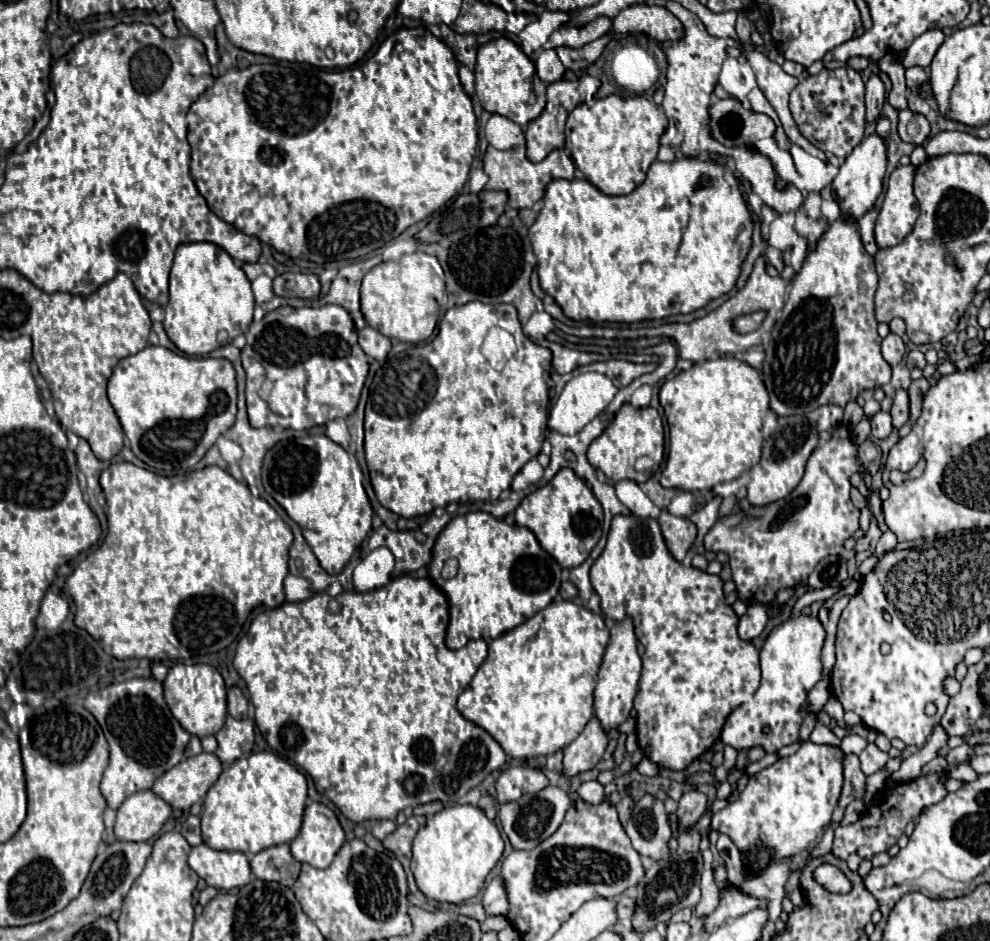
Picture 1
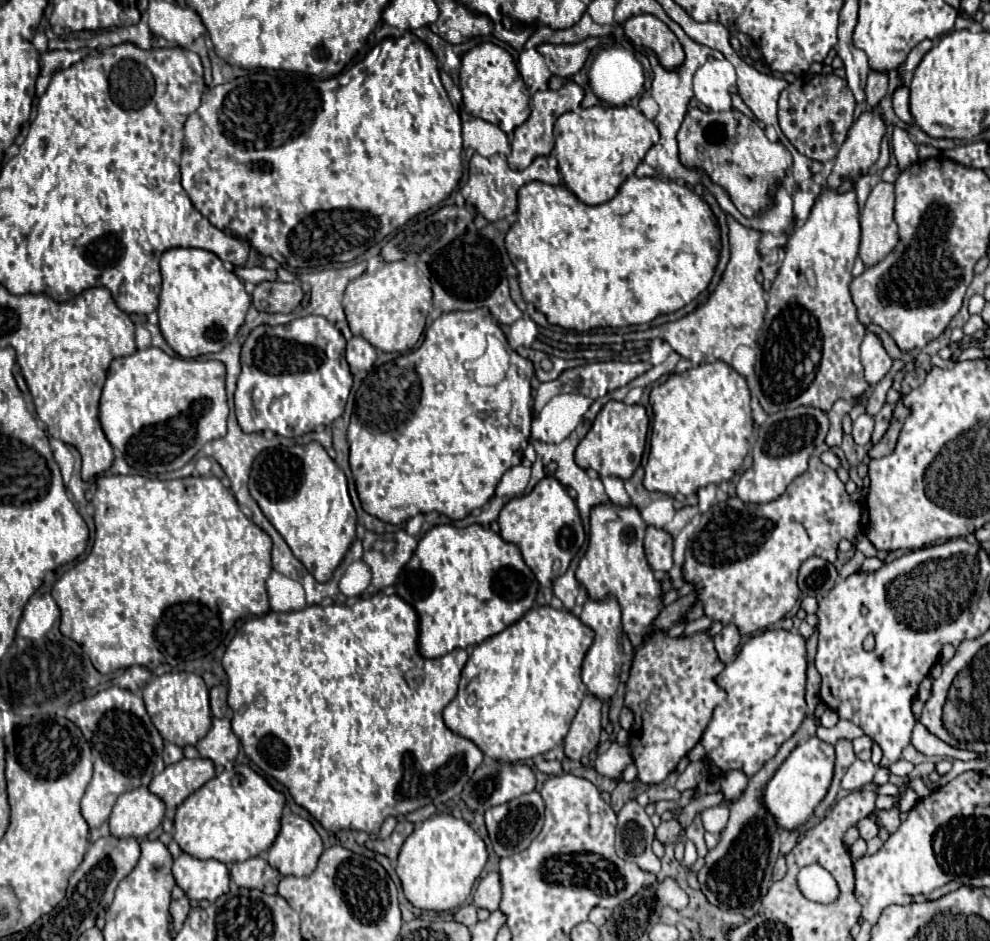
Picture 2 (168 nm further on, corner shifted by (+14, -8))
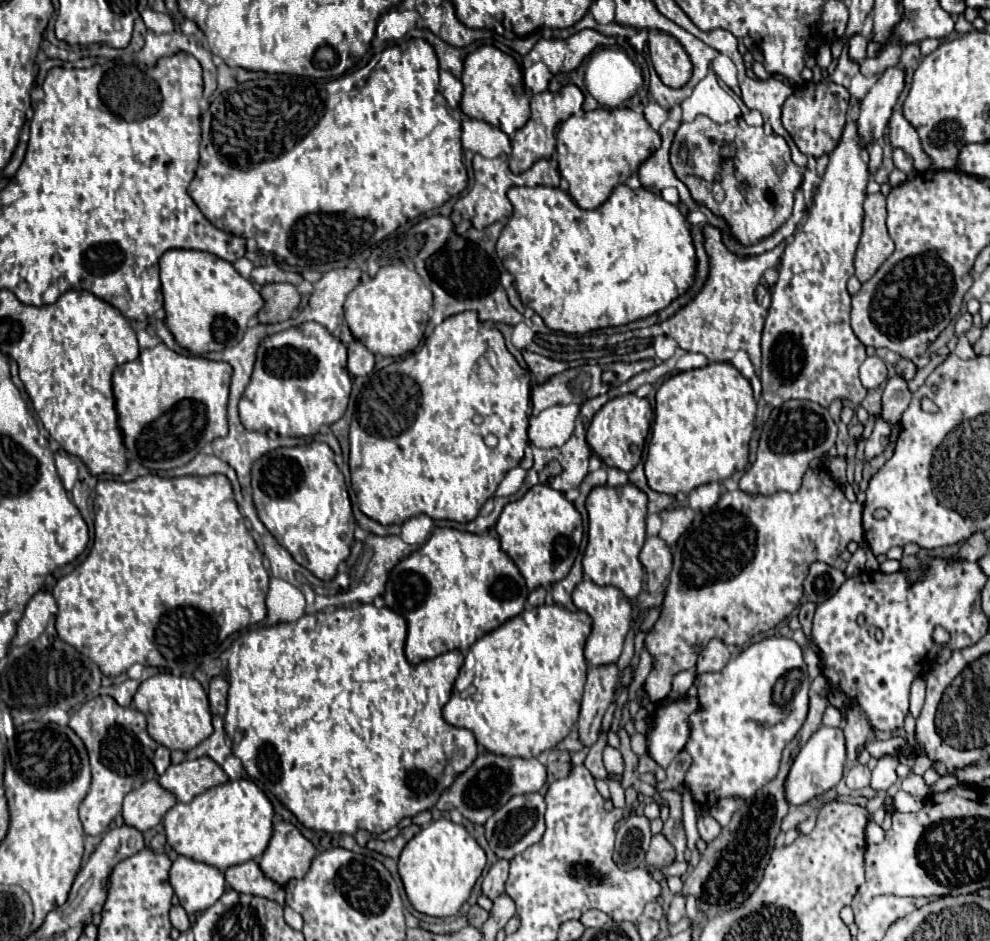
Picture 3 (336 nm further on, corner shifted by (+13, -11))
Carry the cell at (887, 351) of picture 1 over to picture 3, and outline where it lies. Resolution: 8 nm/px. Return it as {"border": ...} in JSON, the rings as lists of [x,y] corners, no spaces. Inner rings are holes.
{"border":[[[869,356],[863,364],[861,364],[861,384],[871,390],[871,388],[879,388],[883,382],[887,380],[887,368],[885,362],[879,356]]]}

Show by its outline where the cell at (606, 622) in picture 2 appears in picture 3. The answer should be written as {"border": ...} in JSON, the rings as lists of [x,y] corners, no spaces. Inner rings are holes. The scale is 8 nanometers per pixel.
{"border":[[[581,580],[573,592],[573,604],[579,610],[585,610],[593,618],[593,628],[591,628],[591,634],[585,644],[587,662],[591,666],[615,664],[623,650],[623,642],[625,642],[625,636],[631,626],[631,614],[633,614],[631,600],[615,586],[597,586],[591,580]]]}

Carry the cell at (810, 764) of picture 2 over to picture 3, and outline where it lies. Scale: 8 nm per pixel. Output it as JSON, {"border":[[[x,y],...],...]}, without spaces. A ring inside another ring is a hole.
{"border":[[[821,726],[811,738],[809,742],[801,748],[801,752],[797,754],[791,772],[787,776],[785,782],[785,794],[789,804],[793,806],[801,806],[805,802],[809,802],[815,796],[821,796],[823,792],[831,790],[843,776],[843,768],[845,768],[845,738],[843,738],[843,730],[841,728],[829,728],[829,726]]]}

